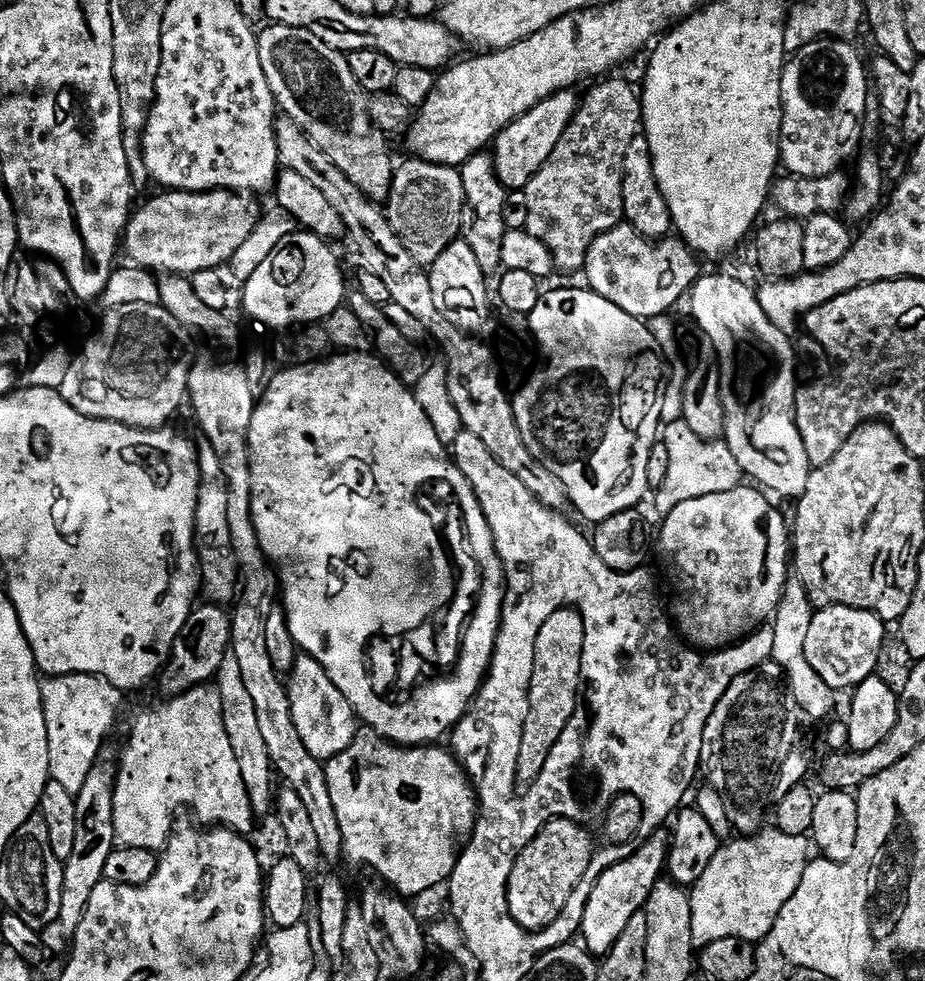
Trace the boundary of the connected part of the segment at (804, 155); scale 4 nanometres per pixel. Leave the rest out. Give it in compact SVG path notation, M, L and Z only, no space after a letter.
M821 38L791 53L785 63L780 162L791 175L828 176L843 165L840 164L843 160L851 161L861 147L870 72L866 60L864 64L863 58L848 44L851 43L844 38Z

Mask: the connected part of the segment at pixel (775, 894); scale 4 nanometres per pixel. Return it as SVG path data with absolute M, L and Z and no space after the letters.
M775 826L765 827L754 836L732 838L714 854L710 866L700 875L695 884L691 885L693 945L703 946L718 938L742 938L759 942L774 926L782 906L790 902L794 890L798 890L798 882L802 882L802 874L810 863L808 856L809 841L802 836L783 832Z

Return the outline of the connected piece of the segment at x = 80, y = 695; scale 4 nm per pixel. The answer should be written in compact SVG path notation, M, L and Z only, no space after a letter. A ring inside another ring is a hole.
M74 674L73 676L50 676L40 681L40 693L44 699L44 717L50 746L49 777L73 794L80 792L86 782L86 774L101 759L100 747L110 736L113 728L108 724L112 708L108 708L108 685L111 682L101 676Z

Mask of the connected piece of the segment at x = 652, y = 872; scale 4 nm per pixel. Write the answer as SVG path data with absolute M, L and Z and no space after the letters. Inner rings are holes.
M657 830L647 837L648 841L633 856L612 864L601 876L595 877L595 884L590 890L589 901L586 902L585 917L582 918L579 935L584 936L583 947L593 957L602 958L622 938L622 930L648 903L654 886L666 872L670 860L670 836L664 830Z

